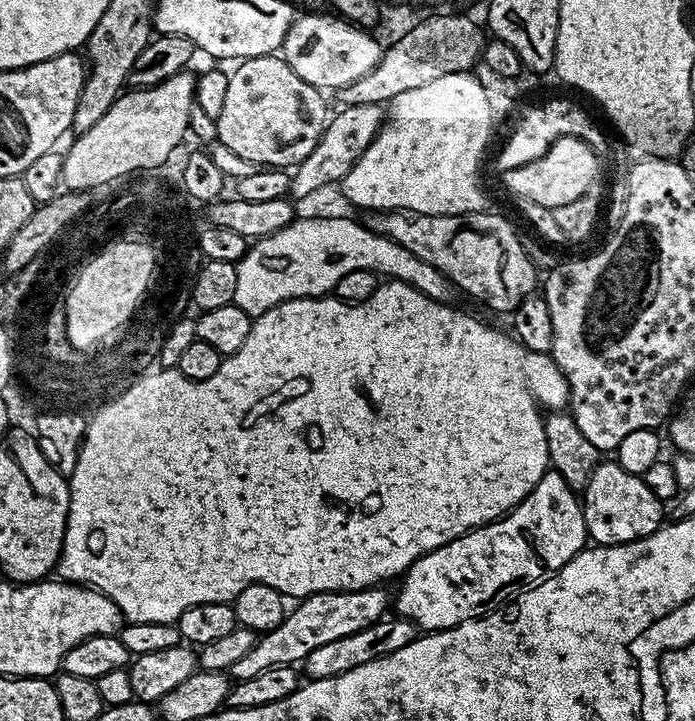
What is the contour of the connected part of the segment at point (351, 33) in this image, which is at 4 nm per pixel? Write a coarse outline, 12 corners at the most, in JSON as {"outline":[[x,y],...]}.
{"outline":[[324,12],[293,19],[282,55],[339,90],[378,66],[371,31]]}

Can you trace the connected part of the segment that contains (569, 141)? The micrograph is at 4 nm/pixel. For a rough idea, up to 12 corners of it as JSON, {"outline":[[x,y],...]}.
{"outline":[[558,138],[502,173],[516,196],[551,210],[597,183],[598,153]]}

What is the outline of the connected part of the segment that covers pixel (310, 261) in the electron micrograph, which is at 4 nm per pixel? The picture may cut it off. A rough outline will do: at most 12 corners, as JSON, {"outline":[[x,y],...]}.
{"outline":[[344,216],[293,219],[235,265],[253,318],[329,295],[350,270],[431,300],[450,285],[406,246]]}

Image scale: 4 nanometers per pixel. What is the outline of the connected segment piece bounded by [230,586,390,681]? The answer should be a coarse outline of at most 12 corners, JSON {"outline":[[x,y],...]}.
{"outline":[[390,592],[303,597],[230,669],[249,680],[385,619]]}

